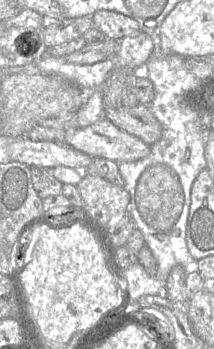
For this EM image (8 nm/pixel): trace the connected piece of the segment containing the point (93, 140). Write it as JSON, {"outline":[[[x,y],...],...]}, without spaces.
{"outline":[[[106,118],[78,128],[69,138],[72,148],[92,158],[101,157],[119,162],[134,162],[150,153],[150,145],[117,128]]]}

